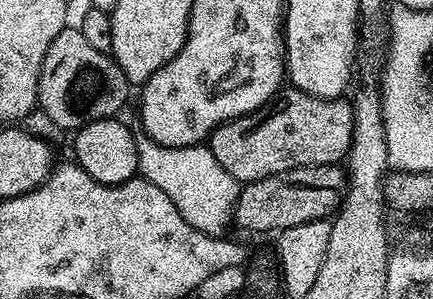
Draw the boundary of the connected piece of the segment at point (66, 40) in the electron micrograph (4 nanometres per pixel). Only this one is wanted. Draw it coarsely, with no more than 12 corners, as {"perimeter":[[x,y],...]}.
{"perimeter":[[65,25],[36,97],[65,132],[119,116],[128,78]]}

